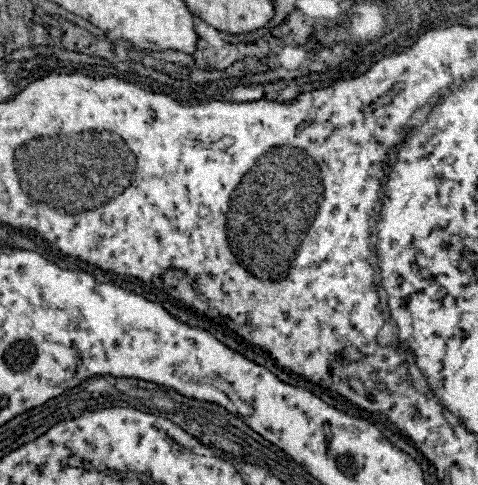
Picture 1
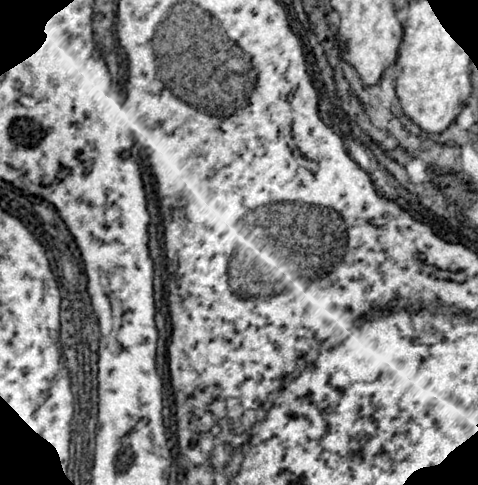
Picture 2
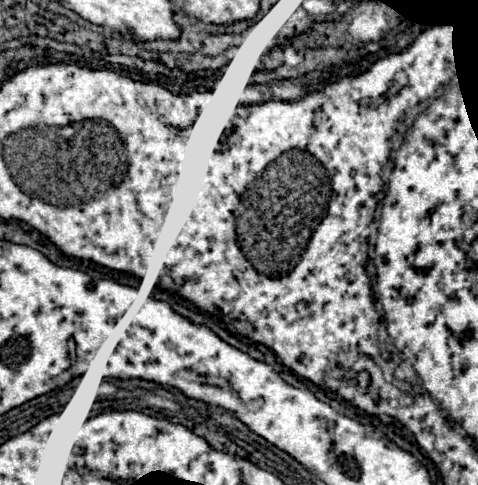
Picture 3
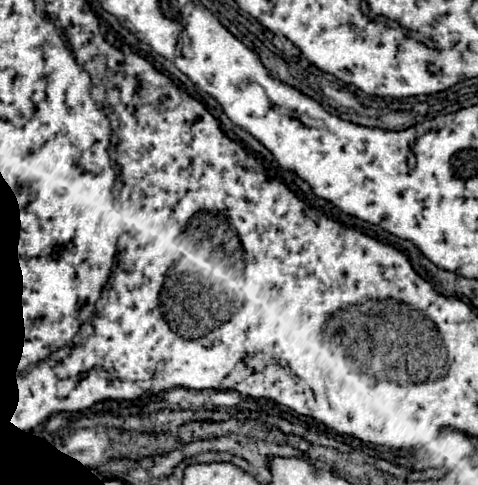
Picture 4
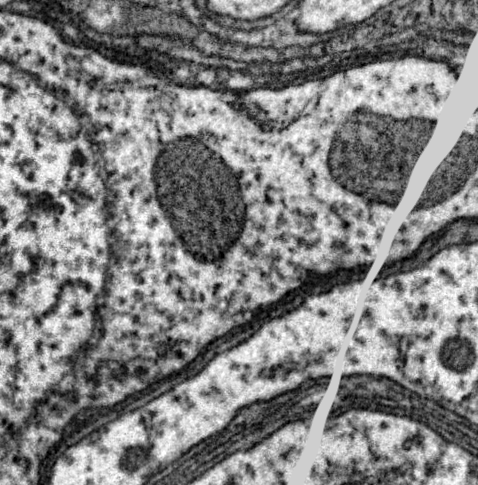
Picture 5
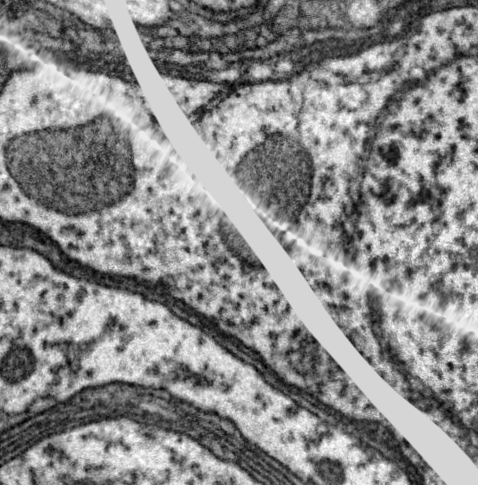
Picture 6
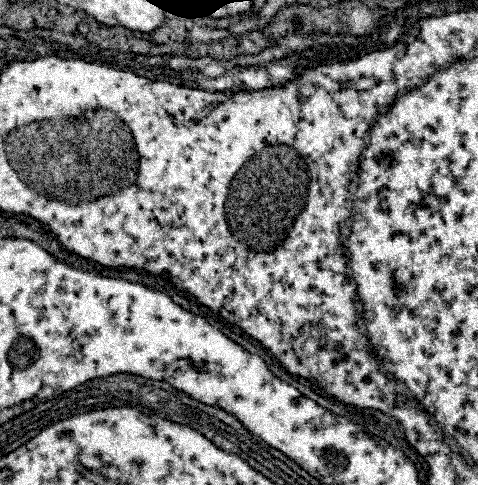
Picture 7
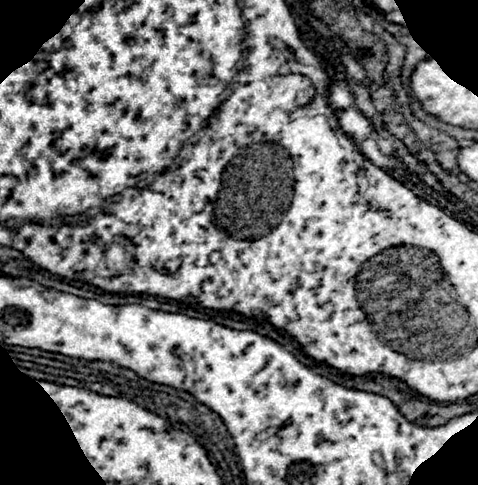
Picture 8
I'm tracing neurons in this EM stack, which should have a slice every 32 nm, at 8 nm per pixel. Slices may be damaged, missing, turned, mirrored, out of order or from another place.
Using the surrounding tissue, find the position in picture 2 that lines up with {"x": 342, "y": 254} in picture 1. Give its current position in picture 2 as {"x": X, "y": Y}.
{"x": 293, "y": 337}

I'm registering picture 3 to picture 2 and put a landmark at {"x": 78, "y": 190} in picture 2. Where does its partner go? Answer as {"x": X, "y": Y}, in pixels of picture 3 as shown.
{"x": 94, "y": 344}

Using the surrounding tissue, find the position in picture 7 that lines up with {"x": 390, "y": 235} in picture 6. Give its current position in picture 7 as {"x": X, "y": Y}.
{"x": 391, "y": 241}

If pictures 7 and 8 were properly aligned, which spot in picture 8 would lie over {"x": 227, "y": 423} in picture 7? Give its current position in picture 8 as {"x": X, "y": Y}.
{"x": 112, "y": 372}

